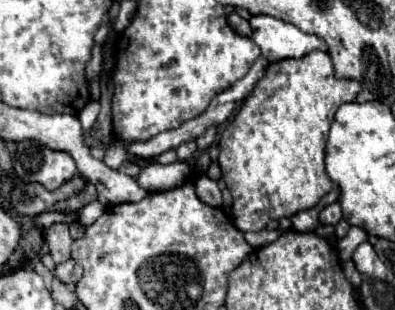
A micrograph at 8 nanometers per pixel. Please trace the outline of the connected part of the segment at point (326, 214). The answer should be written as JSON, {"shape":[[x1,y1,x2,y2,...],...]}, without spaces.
{"shape":[[332,203,328,207,322,209,320,213,320,223,322,225,338,225,338,221,342,219,342,209,340,209,340,203]]}

